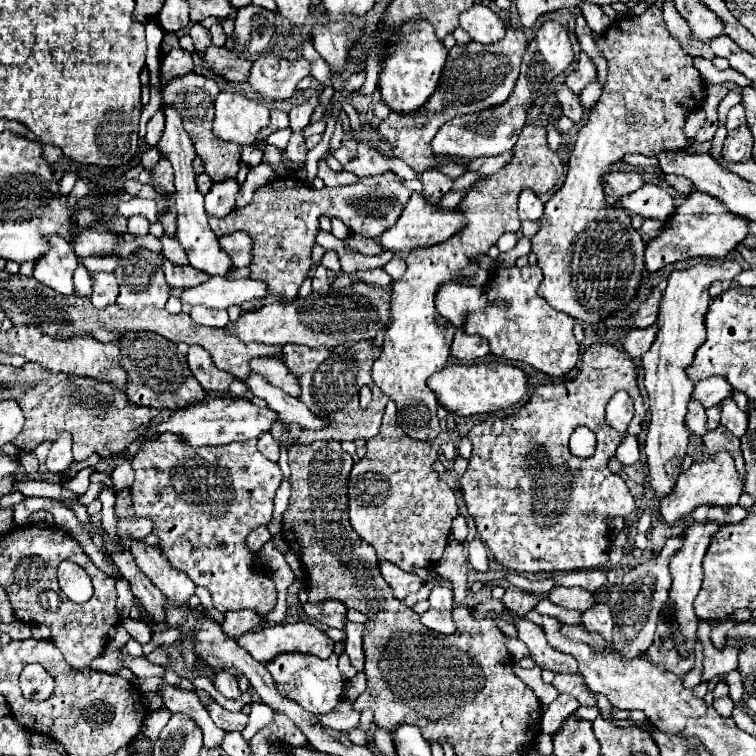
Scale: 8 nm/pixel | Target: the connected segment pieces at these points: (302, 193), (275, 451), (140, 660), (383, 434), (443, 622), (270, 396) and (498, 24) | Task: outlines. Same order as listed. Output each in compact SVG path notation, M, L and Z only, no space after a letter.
M393 172L363 178L351 186L323 190L309 188L301 180L287 176L259 188L251 204L247 204L245 208L237 208L222 219L209 217L209 225L211 229L221 230L221 234L235 230L247 232L253 238L249 278L265 282L269 294L285 296L285 302L293 302L303 280L313 268L311 246L315 244L315 232L319 230L319 216L337 216L353 232L373 238L379 236L389 224L397 222L401 208L409 196L411 192L403 188L401 180Z
M269 432L259 438L259 446L257 446L257 448L259 448L259 452L261 452L265 458L269 458L271 462L277 462L277 460L279 460L279 446L277 446L277 442L271 438Z
M121 648L119 652L121 652L121 658L123 658L123 664L125 664L127 668L131 668L133 674L135 674L137 678L139 678L139 676L163 676L163 672L165 672L163 666L151 664L145 656L137 656L137 658L133 658L133 656L127 654L125 648Z
M393 400L385 408L381 430L375 438L369 440L369 456L361 458L349 474L349 520L355 532L369 542L379 560L397 564L401 570L411 572L413 566L429 568L439 562L447 546L449 528L455 516L459 516L455 494L449 484L441 482L433 470L433 462L439 458L437 450L429 442L415 440L407 436L395 422L395 404Z
M435 586L428 597L429 610L420 616L424 626L440 634L455 632L455 624L449 614L451 598L447 598L447 596L453 596L453 592L447 586Z
M255 372L245 382L247 382L249 390L255 396L263 398L267 402L267 406L273 412L277 412L281 416L281 422L285 422L285 424L297 422L301 428L307 428L307 430L321 430L327 424L331 424L331 420L323 420L323 418L315 416L299 398L293 398L293 396L285 394L283 390L271 386L269 382L265 382Z
M473 4L459 16L459 22L473 42L493 44L505 36L503 20L485 4Z

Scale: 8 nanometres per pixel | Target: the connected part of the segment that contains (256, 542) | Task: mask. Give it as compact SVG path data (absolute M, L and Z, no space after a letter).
M259 526L259 528L255 528L255 530L249 534L247 544L249 544L249 548L255 548L255 552L259 552L259 550L263 548L263 544L269 542L269 540L271 540L269 528L267 528L267 526Z

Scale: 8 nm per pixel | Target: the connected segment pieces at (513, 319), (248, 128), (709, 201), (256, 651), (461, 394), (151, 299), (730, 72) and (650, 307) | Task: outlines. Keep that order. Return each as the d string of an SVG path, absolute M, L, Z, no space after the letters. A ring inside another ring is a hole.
M539 266L493 270L487 282L489 304L485 310L467 316L465 332L485 338L495 356L519 360L545 372L547 376L563 378L577 364L579 344L573 336L573 318L553 310L547 300L537 294L541 280L543 272ZM499 300L507 304L499 306Z
M219 92L215 98L215 120L213 134L219 140L235 142L235 144L253 144L259 136L259 130L269 124L269 108L261 102L255 102L239 92Z
M693 190L681 206L677 206L677 212L665 222L661 236L647 242L645 248L645 264L649 272L655 272L663 268L665 264L687 260L693 256L707 256L707 258L723 258L727 252L731 252L741 240L745 240L749 232L749 220L729 212L721 200L715 196L709 196L707 192Z
M309 622L275 624L259 632L245 632L235 640L261 664L271 662L283 652L301 652L319 658L329 658L335 646L331 638L327 638L319 628Z
M479 362L473 366L463 366L463 364L445 366L443 372L433 374L427 380L427 384L435 392L439 404L457 416L493 414L497 410L515 406L529 392L525 372L503 362Z
M143 248L137 254L121 258L115 268L119 280L119 298L117 306L123 310L139 312L141 308L163 308L169 300L169 286L161 272L161 254L155 254Z
M702 57L694 58L695 67L699 70L703 81L707 85L722 84L726 81L733 81L740 87L752 86L752 81L747 79L744 74L737 72L733 68L720 70L714 66L711 60Z
M659 282L651 290L651 294L647 296L647 300L641 304L641 308L627 318L625 326L627 328L645 328L645 326L655 324L655 320L657 320L657 308L659 308L659 298L661 298L663 290L665 290L665 282Z

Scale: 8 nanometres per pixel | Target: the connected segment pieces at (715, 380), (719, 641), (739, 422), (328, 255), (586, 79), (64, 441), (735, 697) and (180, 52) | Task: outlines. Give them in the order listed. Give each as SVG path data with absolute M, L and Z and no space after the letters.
M713 376L709 380L701 380L695 390L693 390L693 400L701 402L705 408L711 408L715 404L719 404L723 398L731 396L733 388L727 384L725 378Z
M729 616L727 620L723 620L723 622L719 622L719 624L715 624L715 626L713 626L711 640L713 640L713 644L715 644L717 648L723 648L723 646L725 646L727 630L729 630L729 628L733 628L733 624L735 624L735 622L737 622L737 620L735 620L733 616Z
M723 400L721 402L721 424L735 434L737 438L743 436L747 432L747 424L749 424L749 414L741 408L737 408L735 400Z
M325 250L323 258L321 258L321 266L329 268L331 272L339 272L341 270L341 264L339 264L339 256L335 250Z
M581 52L579 60L575 62L575 68L567 74L565 84L579 94L585 88L585 84L589 84L593 78L595 78L595 64L593 60L589 60L589 56L585 56L585 52Z
M65 434L61 436L57 442L53 442L49 454L47 454L47 470L51 474L61 474L65 468L69 468L69 464L73 462L73 456L71 456L71 436Z
M734 670L725 675L727 684L729 685L729 695L735 703L738 703L744 693L744 684L738 670Z
M173 48L161 64L161 84L173 76L183 76L185 72L193 70L193 54L183 48Z

